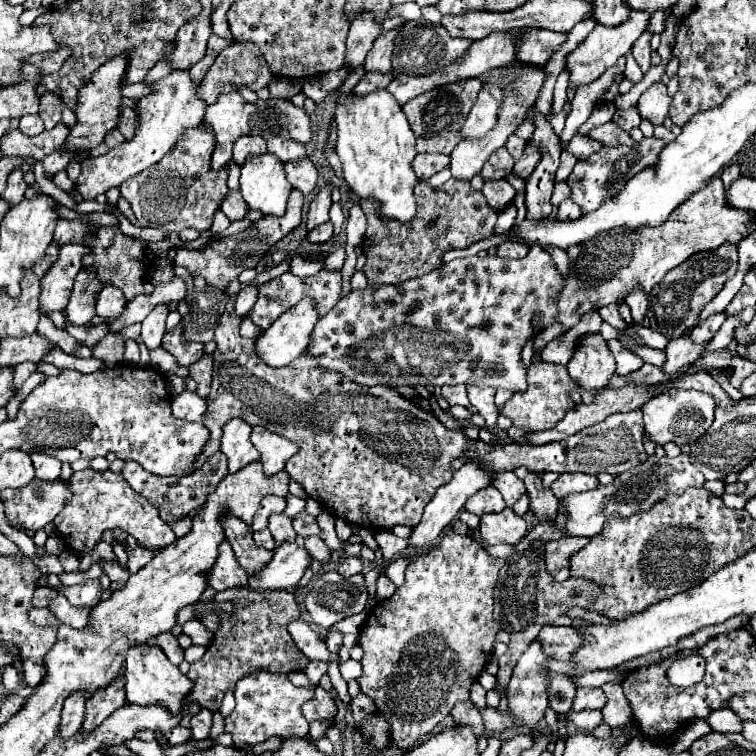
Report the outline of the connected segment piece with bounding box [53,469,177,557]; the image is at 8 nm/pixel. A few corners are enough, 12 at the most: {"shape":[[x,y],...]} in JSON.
{"shape":[[119,473],[71,475],[53,523],[67,549],[93,551],[125,529],[143,549],[177,543]]}

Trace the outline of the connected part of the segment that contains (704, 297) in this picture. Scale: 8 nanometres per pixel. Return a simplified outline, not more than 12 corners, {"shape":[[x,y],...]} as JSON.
{"shape":[[723,245],[671,269],[649,307],[667,339],[697,325],[703,307],[737,271],[737,247]]}

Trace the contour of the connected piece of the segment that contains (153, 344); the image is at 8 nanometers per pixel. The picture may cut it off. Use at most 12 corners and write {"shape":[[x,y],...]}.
{"shape":[[161,303],[145,317],[147,349],[161,347],[169,307]]}

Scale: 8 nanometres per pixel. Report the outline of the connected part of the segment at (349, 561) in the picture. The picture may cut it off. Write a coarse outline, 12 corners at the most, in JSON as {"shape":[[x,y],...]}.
{"shape":[[347,557],[339,563],[337,573],[349,579],[361,573],[359,557]]}

